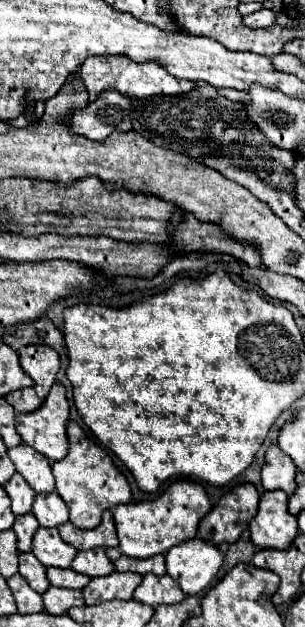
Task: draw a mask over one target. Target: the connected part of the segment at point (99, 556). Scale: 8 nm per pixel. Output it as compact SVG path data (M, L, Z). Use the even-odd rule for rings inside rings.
M97 547L89 551L79 551L71 563L71 569L83 575L89 575L89 577L101 577L101 575L113 573L115 565L105 555L105 549Z

